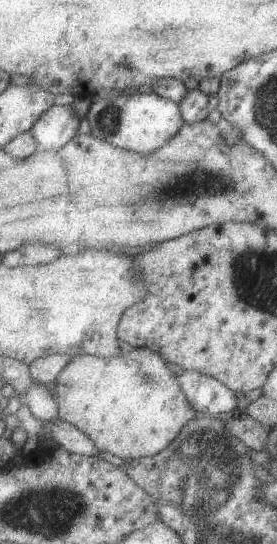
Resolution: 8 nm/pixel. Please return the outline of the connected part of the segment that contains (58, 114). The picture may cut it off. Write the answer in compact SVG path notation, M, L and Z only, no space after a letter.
M53 105L32 128L35 140L45 150L61 150L77 136L81 118L72 105Z

